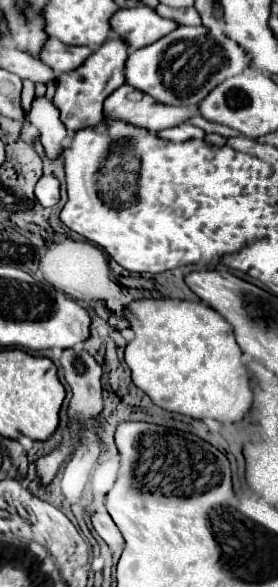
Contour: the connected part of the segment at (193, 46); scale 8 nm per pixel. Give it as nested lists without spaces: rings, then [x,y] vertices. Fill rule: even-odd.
[[[178,26],[162,40],[130,52],[126,62],[126,82],[150,94],[154,100],[172,106],[196,106],[212,88],[244,72],[250,66],[248,54],[228,36],[212,38],[206,26]]]

